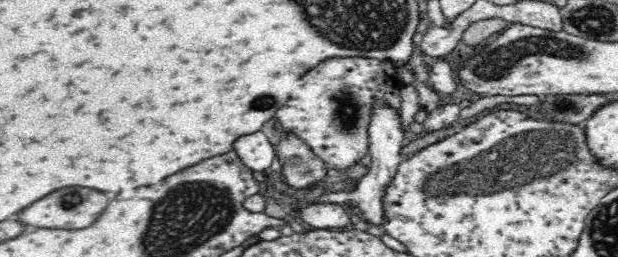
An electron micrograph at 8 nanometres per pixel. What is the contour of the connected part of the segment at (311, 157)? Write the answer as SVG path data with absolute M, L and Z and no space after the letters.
M286 131L277 144L277 159L281 163L285 182L292 188L304 189L326 183L326 163L294 132Z

